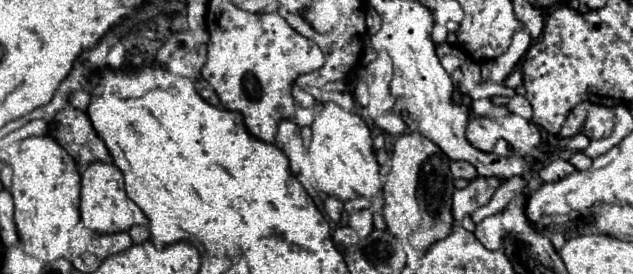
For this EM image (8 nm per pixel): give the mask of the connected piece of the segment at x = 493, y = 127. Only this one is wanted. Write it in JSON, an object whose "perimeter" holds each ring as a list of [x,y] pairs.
{"perimeter":[[[472,116],[468,122],[466,138],[482,152],[492,152],[496,140],[500,138],[500,126],[486,116]]]}

